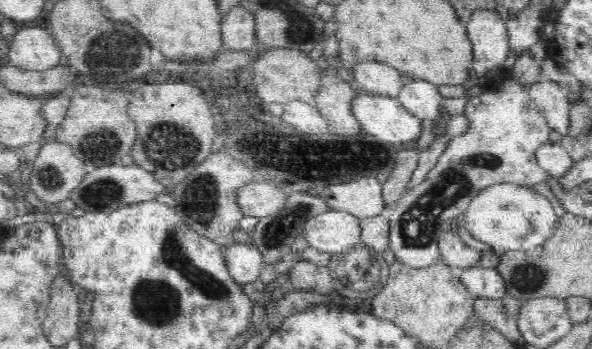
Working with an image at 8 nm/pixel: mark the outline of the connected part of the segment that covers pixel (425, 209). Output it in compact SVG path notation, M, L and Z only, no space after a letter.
M514 78L484 85L482 92L471 97L465 104L464 116L468 118L468 131L453 137L439 156L438 163L430 169L428 177L412 189L407 189L398 203L387 212L390 226L389 247L394 252L396 261L412 266L413 269L430 267L440 261L438 241L448 230L450 222L468 207L478 191L488 185L501 183L521 184L533 188L536 183L545 182L550 177L549 173L538 165L535 153L541 145L551 141L548 135L552 128L541 111L536 109L527 88L517 83Z

